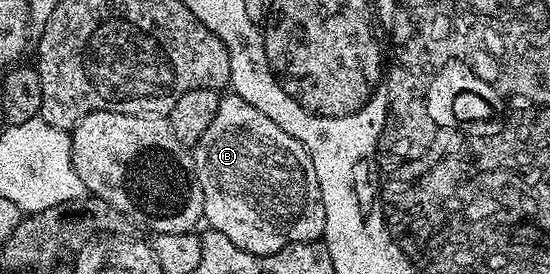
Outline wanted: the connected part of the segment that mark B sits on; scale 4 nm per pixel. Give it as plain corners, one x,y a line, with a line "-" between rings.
235,94
220,96
210,126
198,138
191,149
192,165
196,167
196,181
202,186
204,199
203,219
214,232
226,234
234,246
256,256
268,256
282,250
288,244
307,240
320,240
326,226
326,210
322,206
322,190
318,186
318,174
314,162
304,149
282,126
270,122
262,110
250,106
250,102

